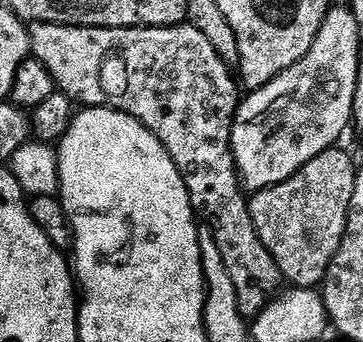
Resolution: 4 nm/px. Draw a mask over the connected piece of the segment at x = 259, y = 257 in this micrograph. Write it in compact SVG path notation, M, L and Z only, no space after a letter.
M188 22L176 24L170 28L80 28L66 24L29 24L28 30L29 51L32 59L43 62L43 66L47 68L47 74L51 74L53 83L59 91L67 94L70 100L81 106L114 108L120 112L126 112L131 118L135 118L143 126L147 126L151 130L151 134L155 134L155 138L159 138L159 142L163 142L167 154L171 154L171 162L175 162L175 166L187 186L187 194L191 198L194 217L213 231L215 244L223 256L224 265L227 266L228 277L231 278L232 285L235 286L235 295L238 298L238 309L241 315L245 318L252 318L260 314L282 287L283 277L275 258L271 258L267 246L263 246L263 242L251 222L247 192L241 183L241 177L237 175L237 167L233 161L231 130L233 129L233 119L237 117L239 103L237 88L239 89L239 84L234 73L233 76L229 73L232 72L230 65L225 64L223 58L219 58L219 54L215 54L215 46L211 46L211 42L207 42L207 37L204 34L199 34L199 30L195 30L195 26Z

